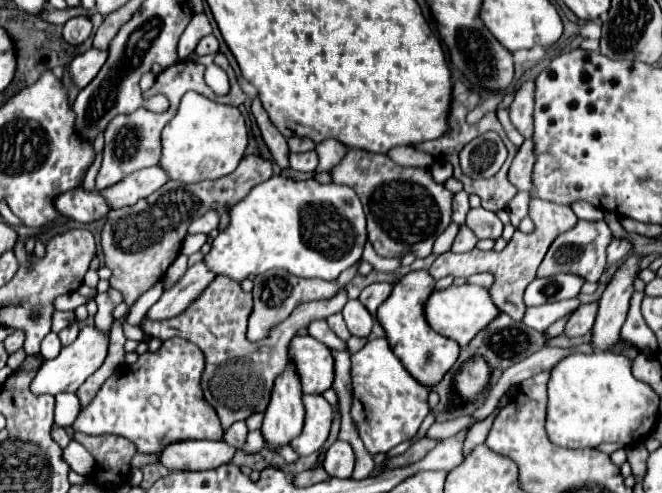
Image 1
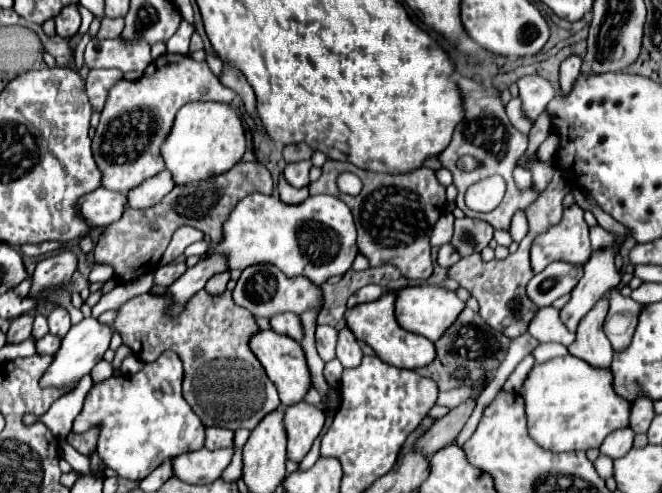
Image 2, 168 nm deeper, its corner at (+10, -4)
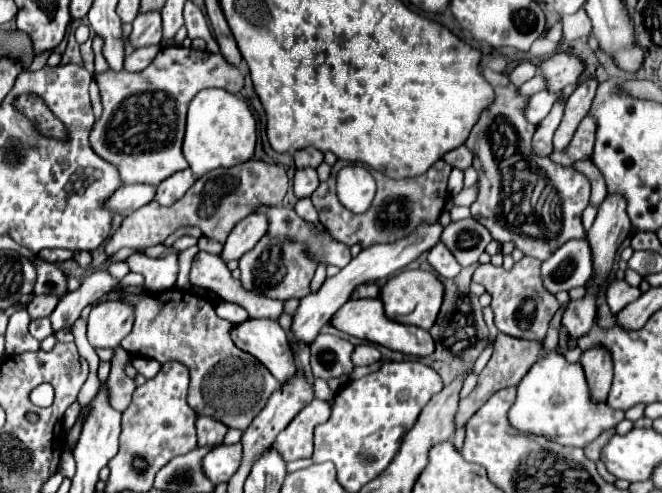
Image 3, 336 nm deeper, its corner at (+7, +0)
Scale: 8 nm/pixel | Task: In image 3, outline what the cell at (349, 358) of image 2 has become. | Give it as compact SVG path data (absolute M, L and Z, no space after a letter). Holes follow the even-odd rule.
M362 344L362 346L356 346L354 356L352 356L352 362L354 362L356 366L372 366L372 364L376 364L380 358L382 358L382 354L380 354L380 350L378 350L376 346Z

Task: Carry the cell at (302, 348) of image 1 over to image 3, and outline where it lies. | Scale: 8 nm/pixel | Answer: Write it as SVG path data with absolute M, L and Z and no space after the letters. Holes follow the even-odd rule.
M248 318L246 322L236 324L230 334L234 344L260 360L278 382L288 380L288 376L296 372L286 332L276 320Z

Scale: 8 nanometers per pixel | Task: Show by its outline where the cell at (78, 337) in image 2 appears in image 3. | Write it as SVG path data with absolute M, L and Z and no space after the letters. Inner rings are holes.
M106 298L92 306L88 316L88 340L94 348L116 348L130 334L134 306L124 298Z

